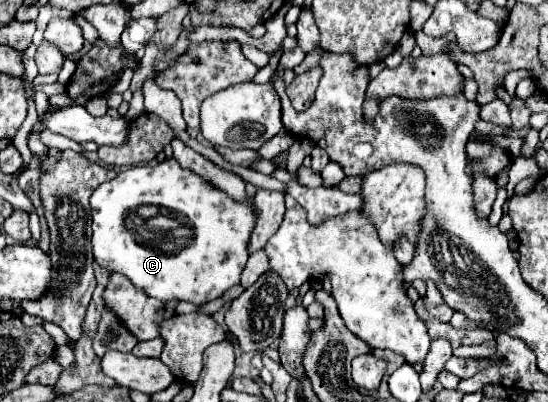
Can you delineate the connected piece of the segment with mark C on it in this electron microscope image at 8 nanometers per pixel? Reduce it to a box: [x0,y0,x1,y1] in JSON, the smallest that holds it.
[91,158,253,304]

